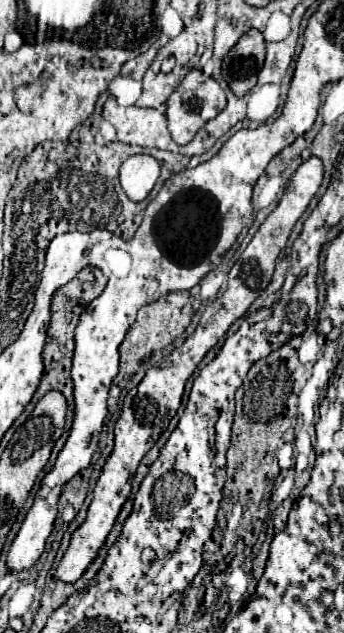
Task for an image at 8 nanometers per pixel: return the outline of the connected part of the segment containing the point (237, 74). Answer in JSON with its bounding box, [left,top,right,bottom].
[221,30,265,96]

